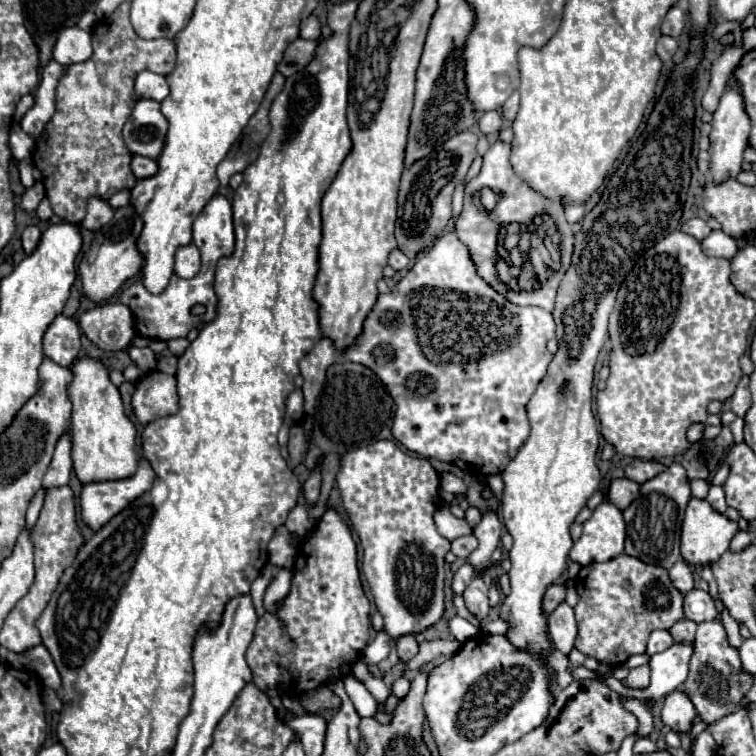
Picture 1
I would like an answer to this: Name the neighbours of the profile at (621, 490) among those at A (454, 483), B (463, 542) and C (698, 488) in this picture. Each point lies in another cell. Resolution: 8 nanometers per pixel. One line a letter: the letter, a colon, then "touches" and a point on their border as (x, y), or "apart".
A: apart
B: apart
C: apart

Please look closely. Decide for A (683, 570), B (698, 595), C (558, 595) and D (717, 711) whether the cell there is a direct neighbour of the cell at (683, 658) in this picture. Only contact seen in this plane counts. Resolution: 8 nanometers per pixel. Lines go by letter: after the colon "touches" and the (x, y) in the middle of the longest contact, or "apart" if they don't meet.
A: apart
B: apart
C: apart
D: touches (689, 665)

